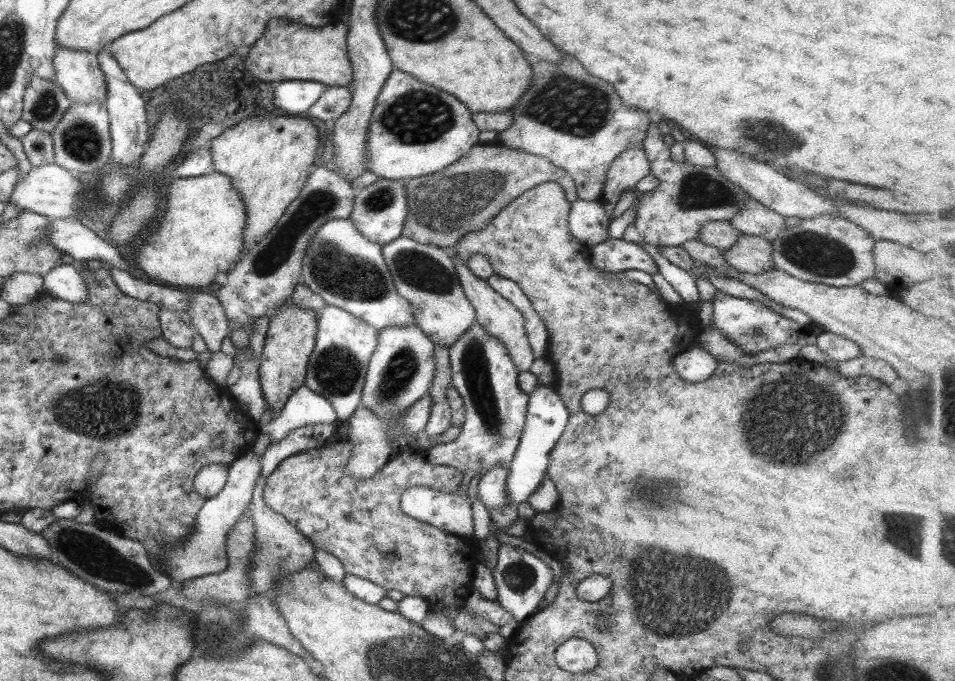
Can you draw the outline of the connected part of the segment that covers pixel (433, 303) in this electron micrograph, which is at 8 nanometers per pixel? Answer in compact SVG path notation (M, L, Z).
M401 234L395 240L382 244L381 254L395 292L413 307L414 324L431 338L434 346L446 349L475 321L475 311L459 285L452 257L446 248L421 244Z

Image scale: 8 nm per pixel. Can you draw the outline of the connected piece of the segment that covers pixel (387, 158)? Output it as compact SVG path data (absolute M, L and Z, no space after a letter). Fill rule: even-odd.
M394 70L391 75L387 77L387 80L383 83L380 93L377 95L375 108L368 124L368 135L366 138L366 156L368 161L366 162L366 170L369 170L374 175L377 175L381 179L385 180L397 180L398 178L403 181L406 179L413 179L419 176L425 176L427 174L433 174L443 170L446 166L453 164L456 160L459 160L462 156L467 154L467 151L473 146L479 144L477 142L477 136L479 136L479 130L477 126L471 121L471 113L469 109L460 101L457 100L453 95L447 94L434 86L421 83L413 76L407 75L405 72Z

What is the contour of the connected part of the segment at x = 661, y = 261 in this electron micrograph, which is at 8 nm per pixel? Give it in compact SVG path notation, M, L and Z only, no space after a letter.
M639 243L638 246L653 259L660 276L677 292L677 295L685 304L699 302L695 280L689 271L685 272L685 270L669 262L669 260L661 256L659 248L654 247L652 244Z

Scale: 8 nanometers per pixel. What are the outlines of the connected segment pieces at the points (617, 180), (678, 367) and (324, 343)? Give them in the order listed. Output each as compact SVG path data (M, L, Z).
M630 146L610 164L602 190L603 200L600 202L609 218L619 195L650 174L645 147Z
M695 346L681 350L673 360L675 372L679 374L679 378L683 378L687 382L707 380L717 367L718 363L713 356Z
M328 305L316 321L315 345L307 363L304 385L331 404L338 420L347 420L359 407L367 363L377 344L378 332L352 314Z

